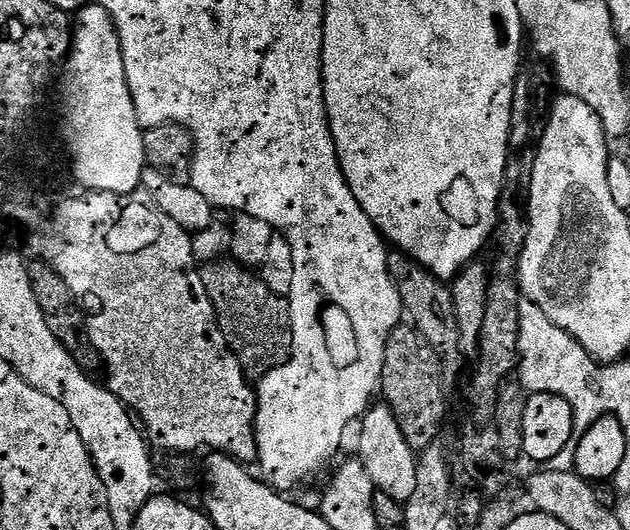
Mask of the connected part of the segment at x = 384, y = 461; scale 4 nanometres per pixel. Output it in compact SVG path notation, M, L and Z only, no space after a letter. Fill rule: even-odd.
M375 405L362 416L358 427L357 457L365 465L376 491L393 497L398 503L406 504L407 500L412 499L417 493L419 461L416 451L409 445L409 441L405 441L405 433L401 433L401 425L397 425L397 417L393 417L390 407Z

